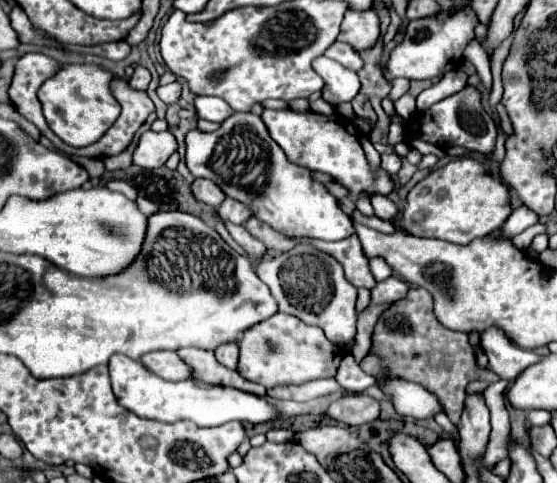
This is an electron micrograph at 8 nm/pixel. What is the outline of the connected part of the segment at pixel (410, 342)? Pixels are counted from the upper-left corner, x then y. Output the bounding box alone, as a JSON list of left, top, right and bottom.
[361,288,499,426]

